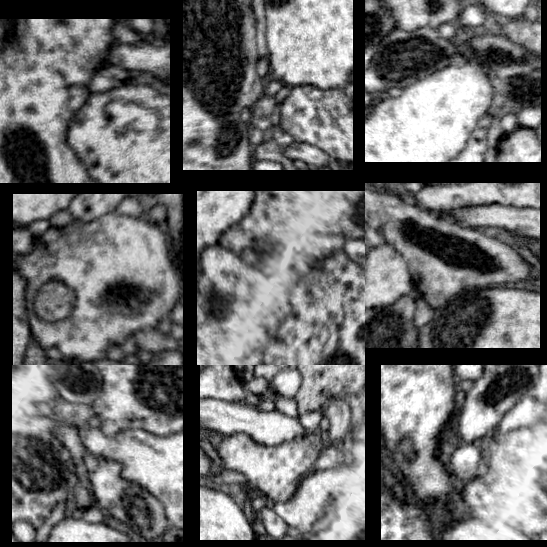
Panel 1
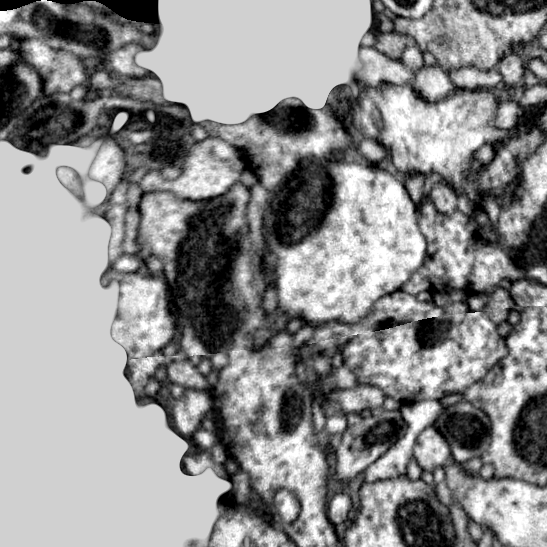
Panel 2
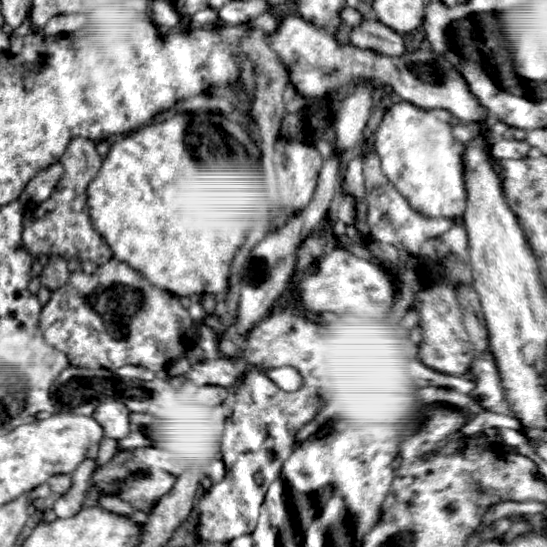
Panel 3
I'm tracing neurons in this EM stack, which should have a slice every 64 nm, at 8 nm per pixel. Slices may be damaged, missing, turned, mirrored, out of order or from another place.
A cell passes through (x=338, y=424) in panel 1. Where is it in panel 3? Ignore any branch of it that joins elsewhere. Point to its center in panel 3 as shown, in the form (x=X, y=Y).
(x=16, y=6)

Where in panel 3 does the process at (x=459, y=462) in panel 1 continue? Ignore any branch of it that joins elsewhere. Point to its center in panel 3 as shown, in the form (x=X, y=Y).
(x=215, y=471)

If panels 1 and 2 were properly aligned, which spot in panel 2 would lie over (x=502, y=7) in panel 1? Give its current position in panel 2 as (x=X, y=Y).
(x=133, y=70)

